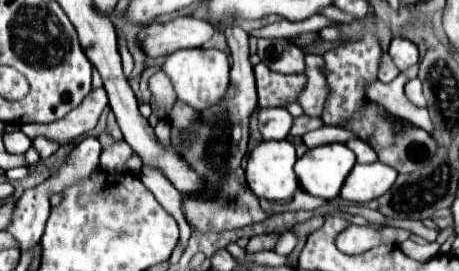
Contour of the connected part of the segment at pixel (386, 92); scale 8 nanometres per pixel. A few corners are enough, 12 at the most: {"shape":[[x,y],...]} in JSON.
{"shape":[[416,70],[400,72],[392,82],[366,84],[366,96],[390,114],[432,132],[428,110],[414,106],[404,86]]}

